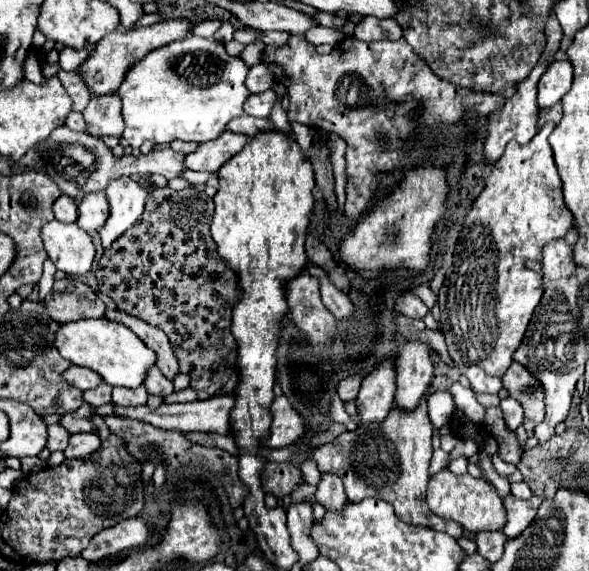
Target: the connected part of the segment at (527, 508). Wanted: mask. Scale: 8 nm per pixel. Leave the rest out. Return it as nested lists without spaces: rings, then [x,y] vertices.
[[[514,495],[506,497],[506,499],[504,499],[504,507],[506,507],[506,517],[508,517],[508,521],[506,521],[502,533],[504,533],[508,539],[516,539],[516,537],[534,521],[536,511],[538,511],[538,507],[540,507],[542,501],[544,501],[544,499],[540,499],[540,497],[536,497],[536,495],[534,495],[532,499],[528,499],[528,501],[516,499]]]

